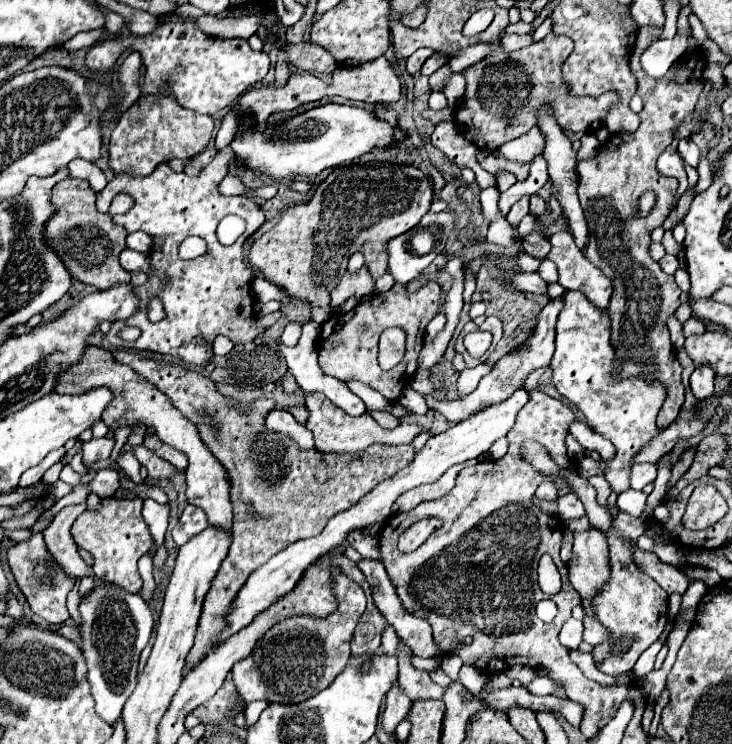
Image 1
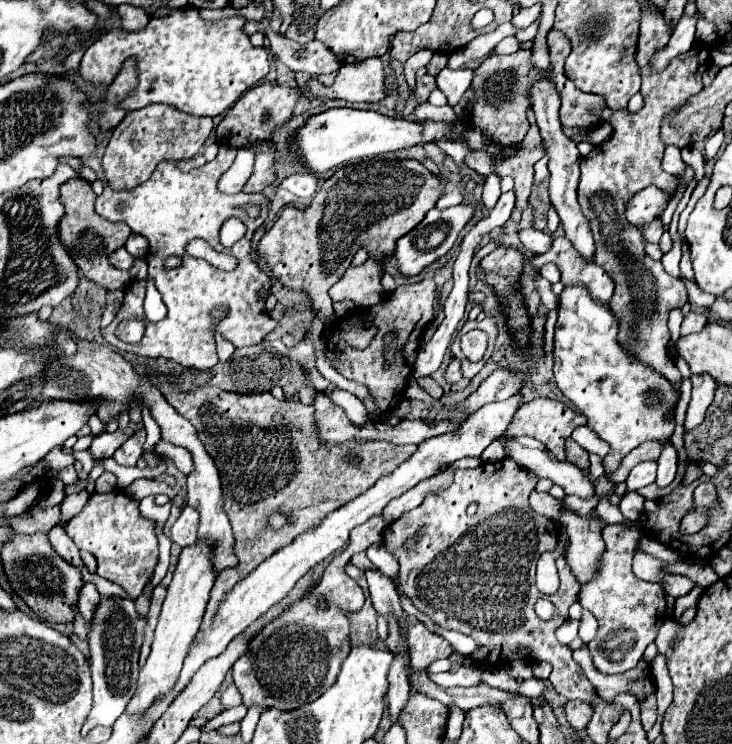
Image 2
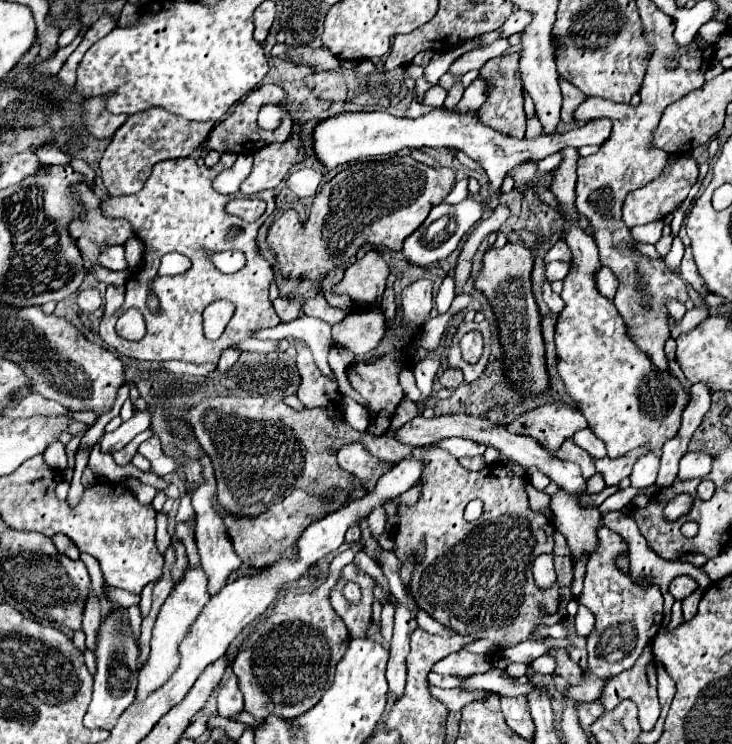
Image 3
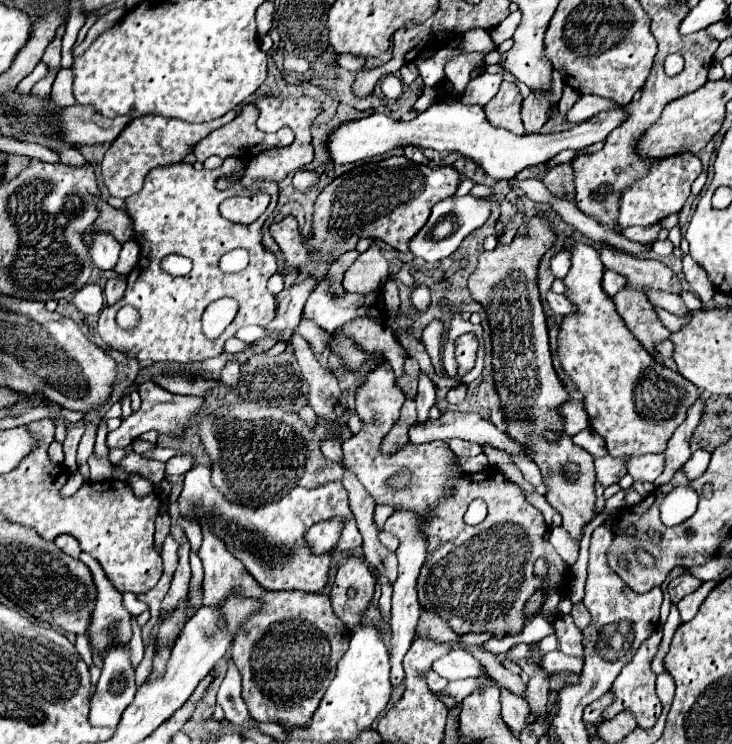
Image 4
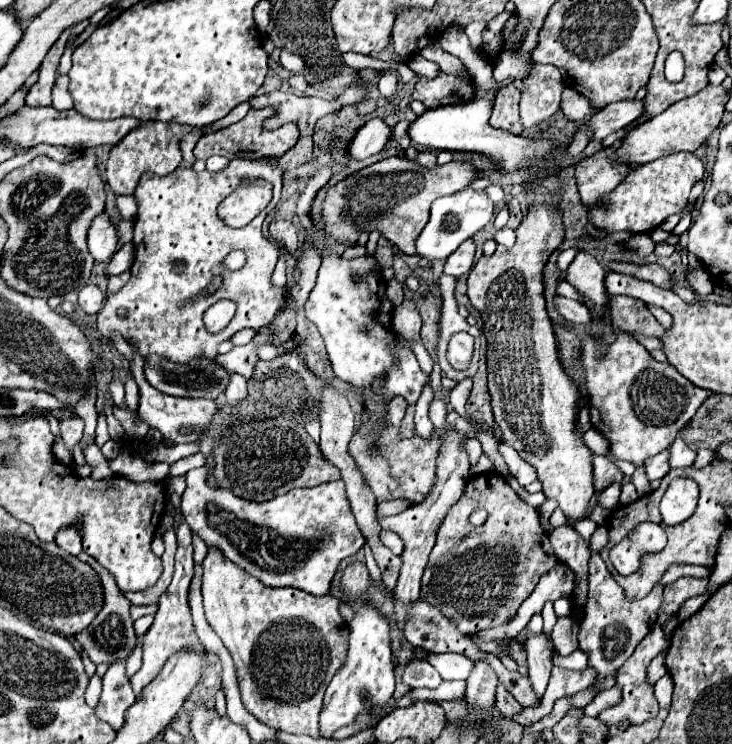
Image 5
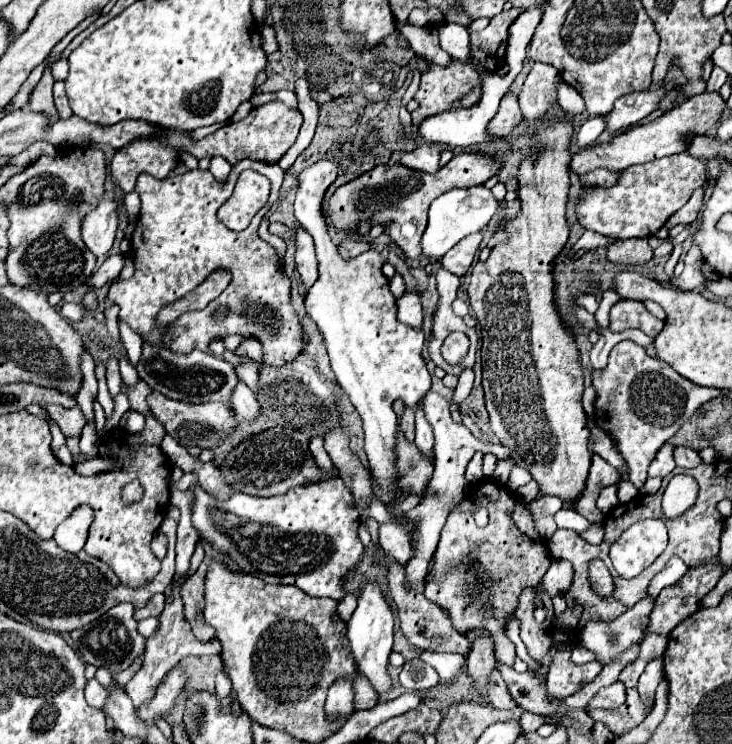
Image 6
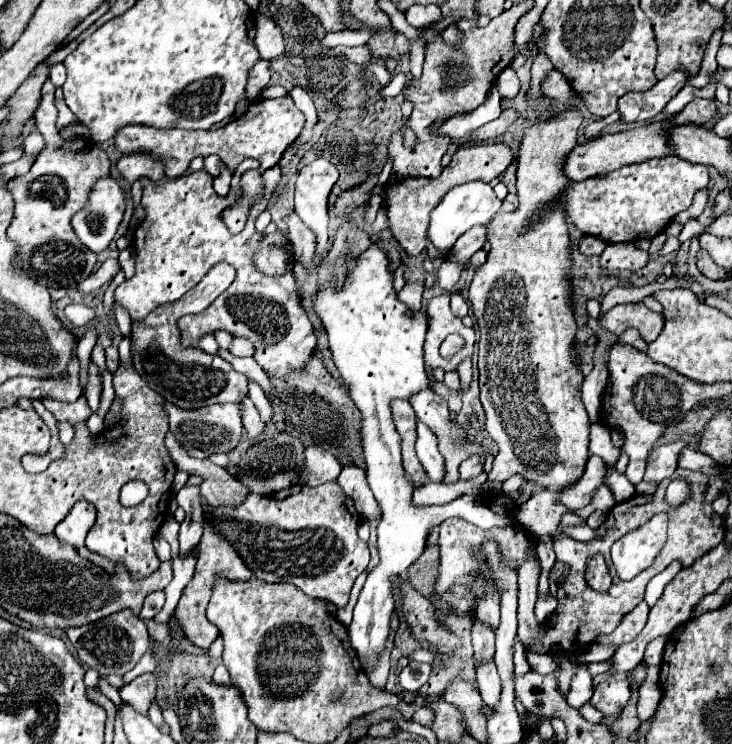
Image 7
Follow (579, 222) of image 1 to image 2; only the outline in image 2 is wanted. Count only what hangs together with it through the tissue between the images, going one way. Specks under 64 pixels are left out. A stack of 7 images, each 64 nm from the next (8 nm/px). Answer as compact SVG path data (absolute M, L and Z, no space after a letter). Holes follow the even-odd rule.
M542 78L538 84L534 84L532 88L532 104L534 104L534 114L536 114L536 124L540 128L540 136L546 148L546 156L550 158L548 162L548 170L550 170L550 200L554 204L554 208L558 210L558 216L564 224L566 236L568 240L572 240L572 244L576 246L576 250L580 254L584 254L588 260L592 260L592 252L594 252L594 238L590 232L590 224L588 218L582 214L580 204L578 204L578 196L576 196L576 188L578 188L578 162L580 162L580 152L576 148L576 142L570 140L568 136L564 136L562 132L562 124L558 120L558 108L560 108L560 98L556 96L556 90L552 88L552 82L548 78Z

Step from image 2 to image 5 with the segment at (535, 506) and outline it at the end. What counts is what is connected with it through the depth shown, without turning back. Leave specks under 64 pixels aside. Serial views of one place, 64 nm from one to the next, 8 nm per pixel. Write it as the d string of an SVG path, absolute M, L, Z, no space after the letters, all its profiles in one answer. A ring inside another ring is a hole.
M479 430L476 431L476 438L482 446L483 453L493 462L496 471L502 472L508 479L511 478L512 476L508 470L508 465L498 452L497 440L491 435L480 432Z

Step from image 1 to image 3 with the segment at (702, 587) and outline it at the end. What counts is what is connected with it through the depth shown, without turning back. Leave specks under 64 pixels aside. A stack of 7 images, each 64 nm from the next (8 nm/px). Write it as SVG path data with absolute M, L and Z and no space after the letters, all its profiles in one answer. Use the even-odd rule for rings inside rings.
M676 600L673 604L671 610L671 621L668 624L668 630L674 630L674 628L678 627L684 622L681 604L681 600Z

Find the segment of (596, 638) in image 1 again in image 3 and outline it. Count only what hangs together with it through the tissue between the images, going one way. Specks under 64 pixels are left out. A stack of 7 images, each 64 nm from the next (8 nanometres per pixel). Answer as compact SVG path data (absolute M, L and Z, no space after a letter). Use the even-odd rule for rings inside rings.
M580 604L576 614L576 634L580 634L582 638L588 638L592 630L594 630L594 614Z

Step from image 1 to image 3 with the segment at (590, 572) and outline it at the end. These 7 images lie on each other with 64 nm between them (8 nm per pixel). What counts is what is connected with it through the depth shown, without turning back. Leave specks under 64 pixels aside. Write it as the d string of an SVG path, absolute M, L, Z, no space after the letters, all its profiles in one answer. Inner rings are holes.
M560 490L552 496L550 504L556 516L556 530L564 532L568 546L572 550L572 560L578 562L582 556L590 556L598 548L598 528L600 528L600 510L582 508L576 494L566 494Z

